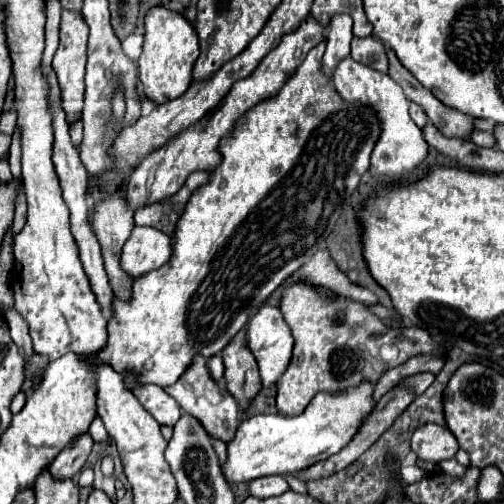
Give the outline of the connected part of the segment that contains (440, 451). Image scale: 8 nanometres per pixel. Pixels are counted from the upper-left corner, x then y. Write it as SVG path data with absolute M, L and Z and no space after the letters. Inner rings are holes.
M423 425L413 433L411 449L421 461L439 465L445 459L453 459L459 445L447 427Z

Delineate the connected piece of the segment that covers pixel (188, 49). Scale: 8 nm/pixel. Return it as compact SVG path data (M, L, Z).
M155 5L145 15L145 43L139 57L139 81L149 99L155 103L165 103L177 99L191 85L191 69L199 55L199 37L195 27L181 13Z

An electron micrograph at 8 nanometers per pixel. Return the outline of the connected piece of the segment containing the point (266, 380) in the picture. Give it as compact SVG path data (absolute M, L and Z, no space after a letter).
M264 303L263 307L257 311L257 315L247 325L247 343L257 359L261 385L273 387L281 379L281 373L287 371L291 361L291 351L293 351L293 335L277 306Z

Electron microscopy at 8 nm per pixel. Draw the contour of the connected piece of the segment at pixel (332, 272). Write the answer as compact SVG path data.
M327 247L317 251L301 269L297 270L290 276L284 284L274 291L274 298L277 303L280 302L282 292L285 288L297 283L298 281L305 281L305 283L317 283L317 285L327 285L329 289L335 289L335 293L349 297L353 301L361 301L365 305L373 305L377 303L377 297L359 285L353 285L335 265L333 257L329 255Z

